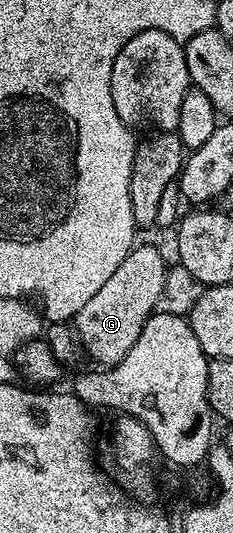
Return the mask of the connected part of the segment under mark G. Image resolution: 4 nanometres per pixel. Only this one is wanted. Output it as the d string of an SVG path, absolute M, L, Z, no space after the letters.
M139 243L130 251L128 258L124 258L124 262L120 262L120 266L116 266L112 278L108 278L108 282L104 282L104 286L100 286L99 292L74 316L72 328L81 347L85 351L87 348L91 358L98 363L95 365L113 366L118 364L128 354L128 350L132 350L136 338L140 338L140 330L146 325L148 318L154 315L158 307L160 290L164 286L167 267L168 261L162 257L160 249L153 248L150 244Z

